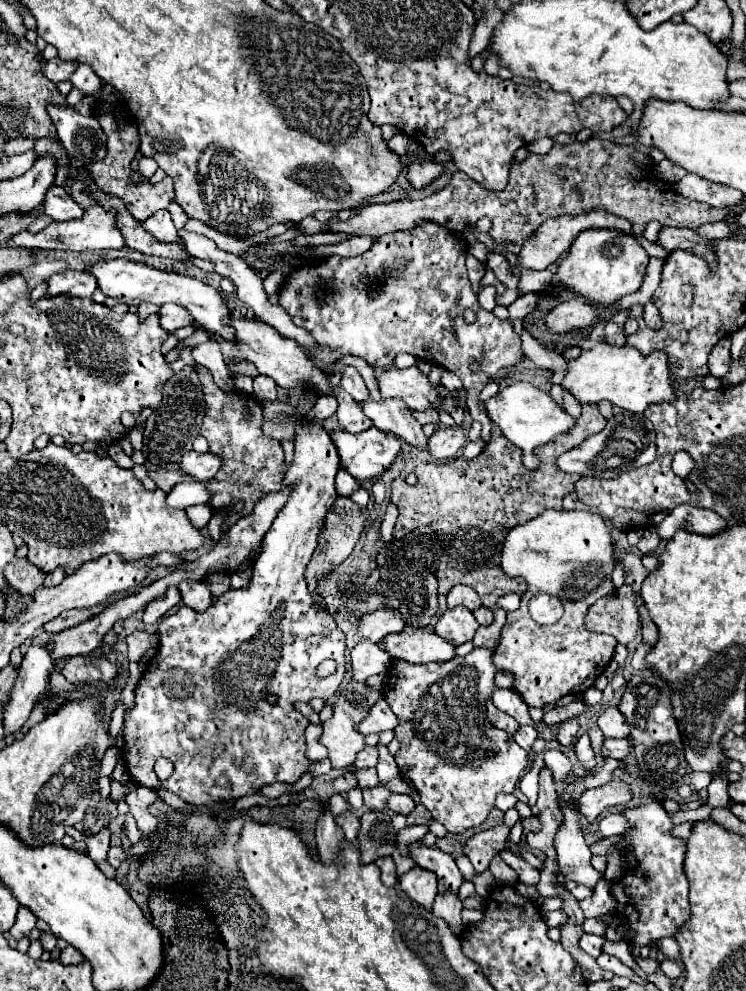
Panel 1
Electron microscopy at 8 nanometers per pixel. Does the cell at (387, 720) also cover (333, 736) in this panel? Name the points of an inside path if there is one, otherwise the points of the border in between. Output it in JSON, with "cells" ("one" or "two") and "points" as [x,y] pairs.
{"cells":"two","points":[[365,737],[359,731],[358,724],[363,722],[364,718],[367,718],[370,708],[383,699]]}

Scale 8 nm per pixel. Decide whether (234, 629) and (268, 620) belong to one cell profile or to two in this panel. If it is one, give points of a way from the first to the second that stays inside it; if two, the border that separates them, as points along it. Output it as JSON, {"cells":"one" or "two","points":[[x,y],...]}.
{"cells":"one","points":[[243,615]]}

